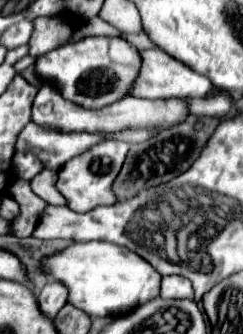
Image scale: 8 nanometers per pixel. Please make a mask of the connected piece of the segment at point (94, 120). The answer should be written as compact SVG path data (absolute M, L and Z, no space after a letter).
M44 83L38 89L38 95L34 99L32 105L32 121L42 125L42 127L52 127L52 129L60 129L60 131L88 131L88 133L96 133L96 131L106 131L106 133L114 133L120 131L124 127L170 127L176 123L182 123L188 117L188 109L186 103L182 99L136 99L136 97L124 97L122 101L116 101L114 105L108 105L104 109L82 109L80 105L74 105L72 101L62 99L60 91L48 83Z

